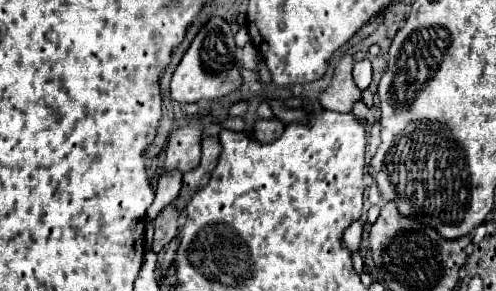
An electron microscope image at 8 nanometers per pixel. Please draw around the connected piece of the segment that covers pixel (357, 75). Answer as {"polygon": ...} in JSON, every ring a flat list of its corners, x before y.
{"polygon":[[365,58,361,62,355,62,353,66,353,80,357,88,363,92,371,84,371,62]]}

